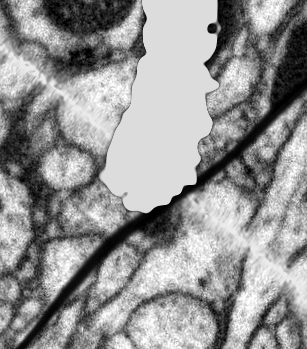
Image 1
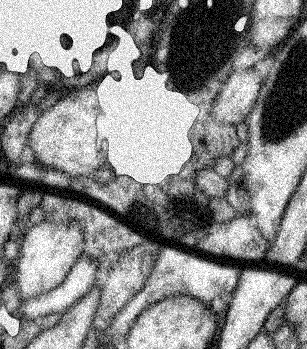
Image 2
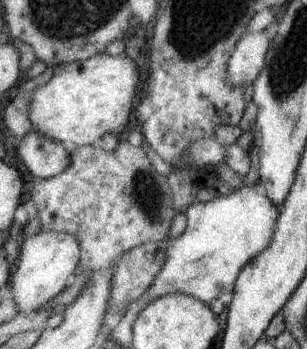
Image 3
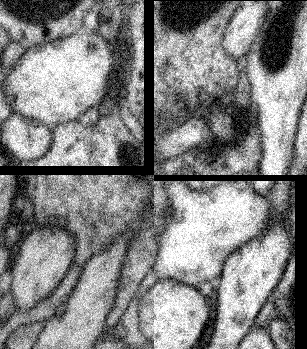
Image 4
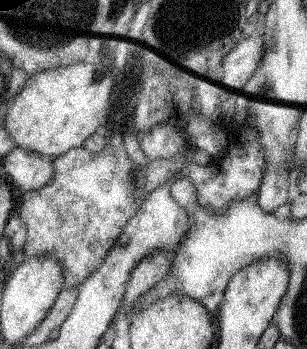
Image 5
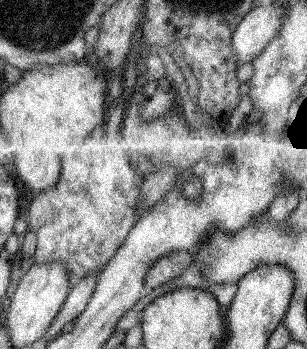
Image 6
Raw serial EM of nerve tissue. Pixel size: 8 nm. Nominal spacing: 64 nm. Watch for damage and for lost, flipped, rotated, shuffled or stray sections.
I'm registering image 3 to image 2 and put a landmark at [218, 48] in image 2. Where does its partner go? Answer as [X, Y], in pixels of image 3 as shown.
[218, 22]

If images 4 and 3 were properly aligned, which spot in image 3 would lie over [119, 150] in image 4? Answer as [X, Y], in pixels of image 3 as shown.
[133, 174]

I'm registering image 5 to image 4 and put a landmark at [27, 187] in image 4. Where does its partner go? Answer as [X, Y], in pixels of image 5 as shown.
[22, 208]

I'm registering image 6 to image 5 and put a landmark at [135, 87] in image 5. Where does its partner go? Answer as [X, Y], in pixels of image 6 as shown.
[131, 87]

